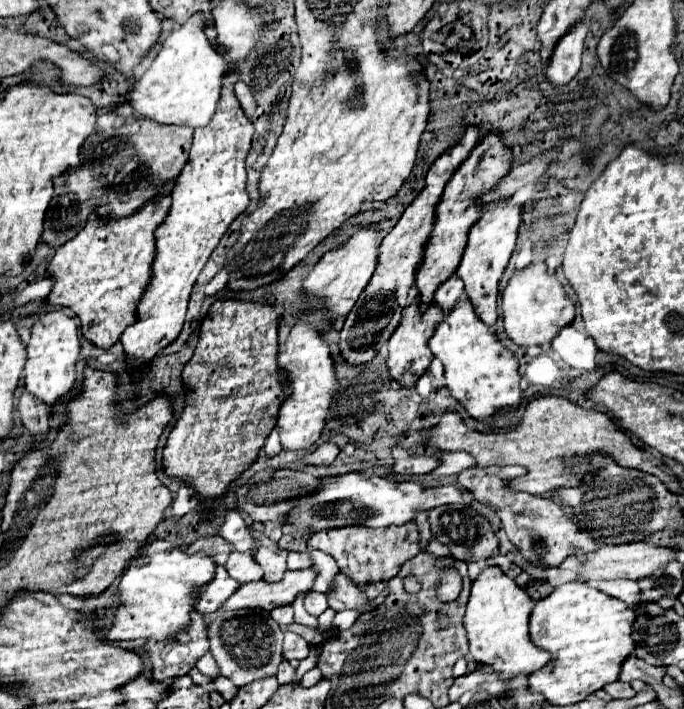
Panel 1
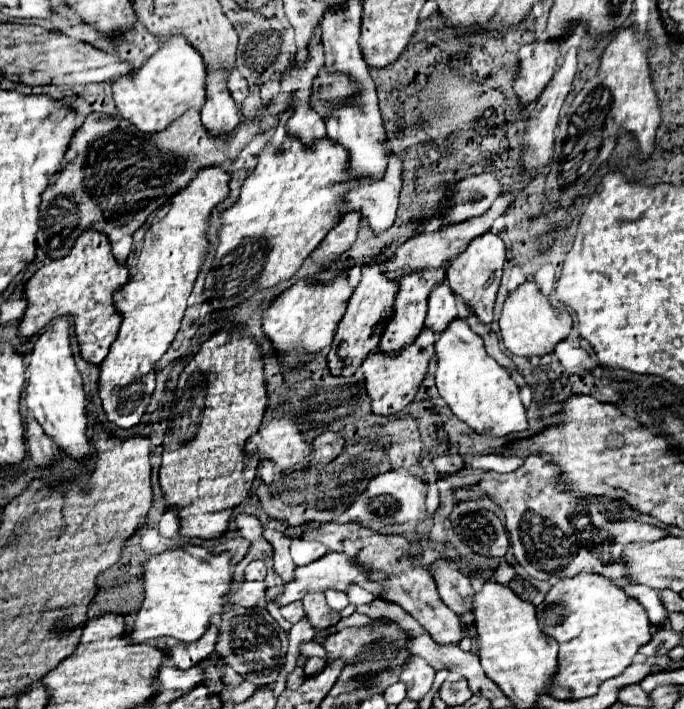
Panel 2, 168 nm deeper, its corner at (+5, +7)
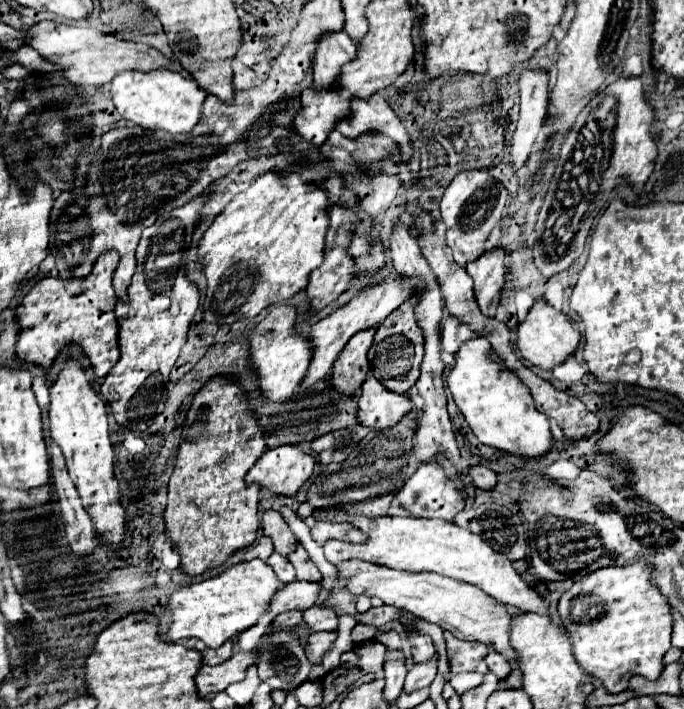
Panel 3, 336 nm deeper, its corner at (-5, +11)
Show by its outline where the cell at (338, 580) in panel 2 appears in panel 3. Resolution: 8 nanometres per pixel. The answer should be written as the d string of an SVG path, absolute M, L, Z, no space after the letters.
M347 560L339 564L337 580L347 580L347 590L351 590L353 594L377 596L389 606L411 612L413 616L423 618L427 622L439 624L443 630L451 632L459 640L481 642L493 648L495 652L503 654L507 662L515 662L517 658L509 642L509 630L511 630L509 608L471 584L463 584L459 580L451 580L435 572L405 572L405 570L393 570L387 566L361 562L361 560Z

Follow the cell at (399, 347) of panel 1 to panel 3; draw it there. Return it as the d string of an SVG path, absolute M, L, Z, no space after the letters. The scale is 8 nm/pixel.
M373 374L367 376L361 388L363 390L357 406L359 408L357 422L361 426L373 428L373 430L391 428L413 408L409 394L399 396L395 392L389 392L379 380L373 378Z

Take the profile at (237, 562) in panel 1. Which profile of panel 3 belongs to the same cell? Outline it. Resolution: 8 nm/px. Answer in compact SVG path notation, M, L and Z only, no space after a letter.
M273 554L269 560L267 560L267 564L275 570L275 574L277 574L277 578L281 580L281 582L285 582L285 584L289 584L289 582L295 582L297 578L295 578L295 568L293 568L293 564L285 558L285 556L281 556L281 554Z

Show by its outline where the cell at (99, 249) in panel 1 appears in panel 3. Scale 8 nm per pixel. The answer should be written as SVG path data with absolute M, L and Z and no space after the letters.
M107 252L97 260L93 272L85 280L39 280L33 290L23 298L21 306L15 310L15 318L19 324L19 340L15 350L17 358L49 370L65 346L77 344L89 358L97 376L105 376L119 360L119 328L113 314L117 296L111 284L117 262L117 252Z

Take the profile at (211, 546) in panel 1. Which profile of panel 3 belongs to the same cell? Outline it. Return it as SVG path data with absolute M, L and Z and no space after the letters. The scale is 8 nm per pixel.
M263 536L261 540L257 540L255 546L253 546L253 550L255 550L255 558L261 558L261 560L267 560L275 552L273 550L273 542L267 536Z

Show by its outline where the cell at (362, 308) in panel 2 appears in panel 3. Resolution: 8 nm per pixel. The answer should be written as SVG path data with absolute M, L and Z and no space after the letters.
M375 330L359 332L359 336L353 336L339 358L335 360L333 374L331 374L331 386L343 394L343 396L353 396L365 382L371 364L367 360L367 352L373 344Z

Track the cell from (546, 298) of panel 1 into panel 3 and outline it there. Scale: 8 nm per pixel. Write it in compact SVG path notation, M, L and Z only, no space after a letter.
M545 300L535 302L535 306L529 310L525 322L517 326L517 348L521 352L521 358L527 360L531 366L539 366L543 370L553 370L559 366L565 358L569 358L579 344L579 326L563 312L557 312L551 308Z

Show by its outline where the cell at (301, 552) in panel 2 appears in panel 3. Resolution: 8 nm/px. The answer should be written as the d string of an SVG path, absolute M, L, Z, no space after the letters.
M357 516L352 524L363 530L367 538L359 544L339 542L339 540L327 542L323 550L329 562L339 564L345 560L359 558L365 562L397 570L437 572L453 580L473 584L483 592L487 592L489 596L497 598L499 602L517 608L519 612L537 612L541 616L549 614L545 600L515 572L513 562L507 556L491 550L481 536L463 530L453 522L427 520L427 518L397 518L397 516Z

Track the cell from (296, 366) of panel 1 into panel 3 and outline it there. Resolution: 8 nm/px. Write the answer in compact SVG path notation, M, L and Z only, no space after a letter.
M281 446L267 450L259 462L247 472L245 484L267 488L275 496L295 496L311 478L315 456L299 450L299 446Z

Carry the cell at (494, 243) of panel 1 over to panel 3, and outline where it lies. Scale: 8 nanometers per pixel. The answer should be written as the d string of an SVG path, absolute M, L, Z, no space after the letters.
M491 250L479 260L465 266L469 276L475 280L475 300L485 316L495 316L499 306L501 288L505 284L505 252Z

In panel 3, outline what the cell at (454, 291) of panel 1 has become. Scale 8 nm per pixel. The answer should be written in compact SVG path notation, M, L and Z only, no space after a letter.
M451 316L443 320L441 344L443 344L443 350L445 350L445 352L457 354L457 350L459 350L467 340L471 340L473 336L475 336L475 334L471 332L471 328L467 328L467 324L459 324L459 320L451 320Z

